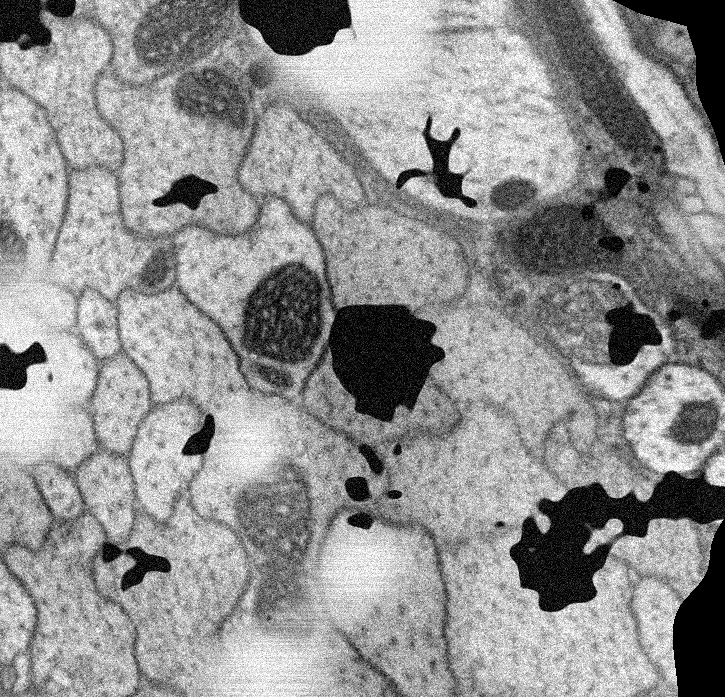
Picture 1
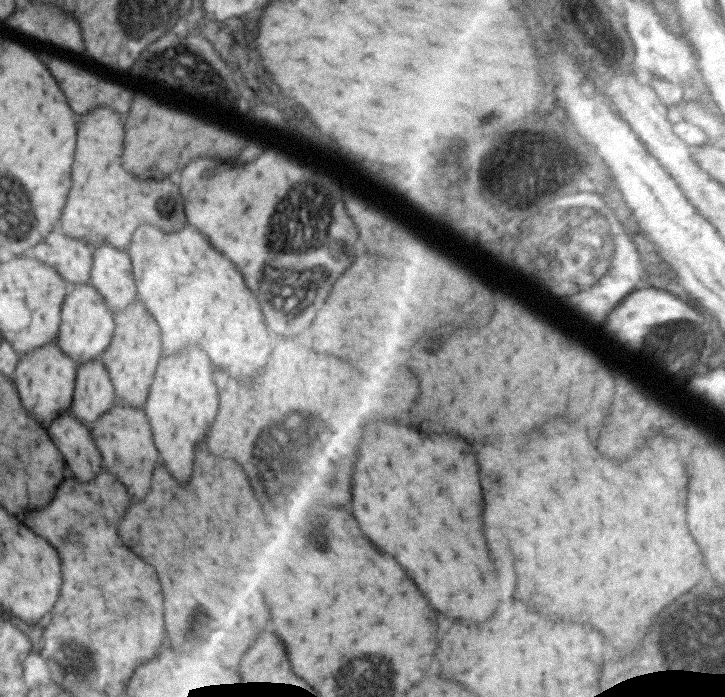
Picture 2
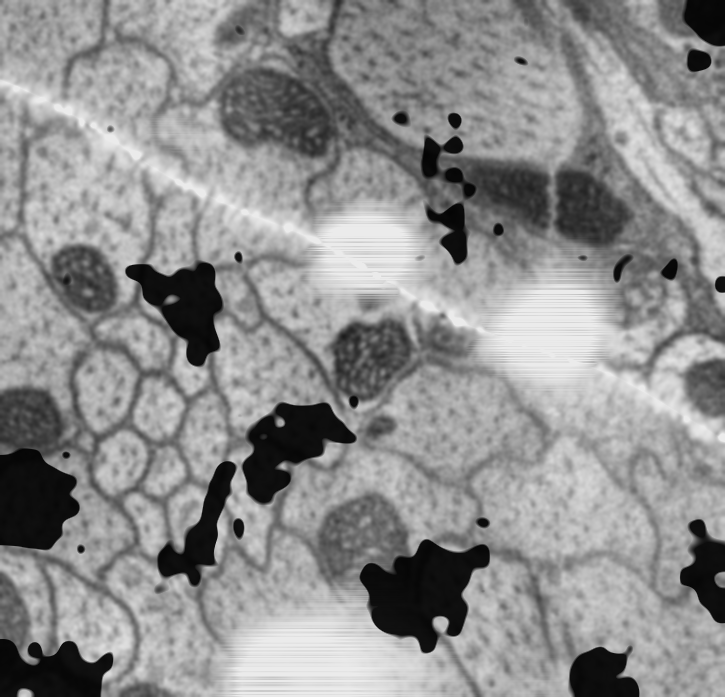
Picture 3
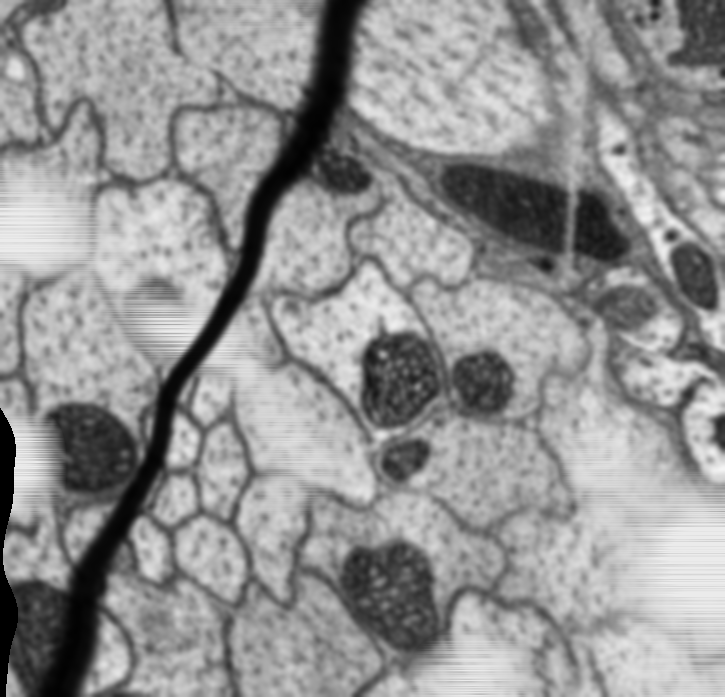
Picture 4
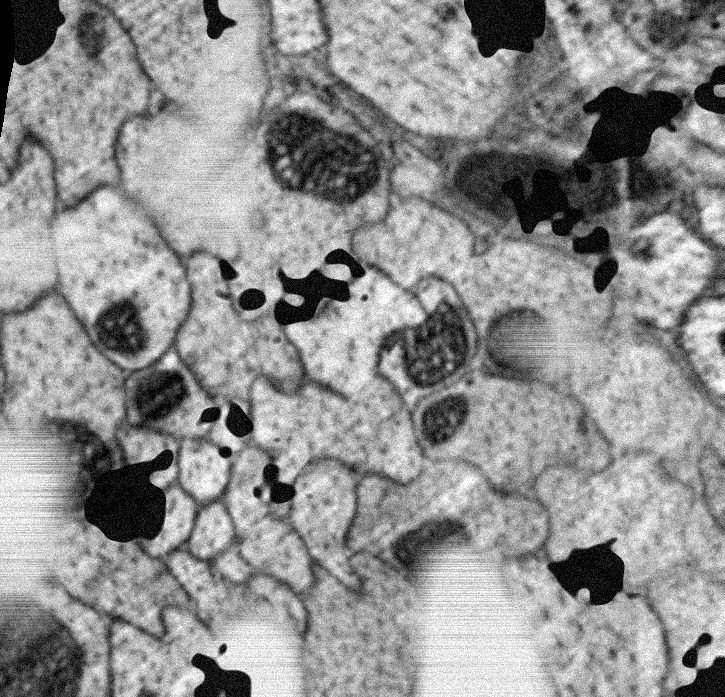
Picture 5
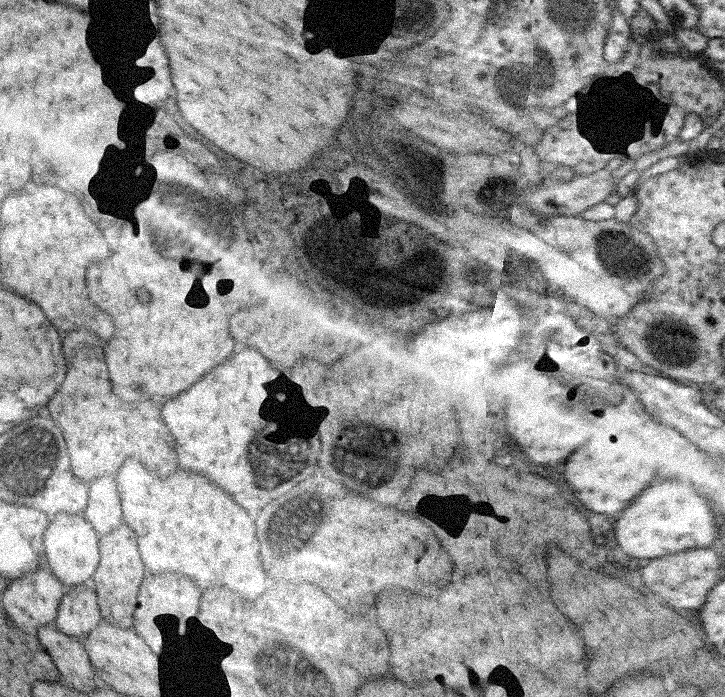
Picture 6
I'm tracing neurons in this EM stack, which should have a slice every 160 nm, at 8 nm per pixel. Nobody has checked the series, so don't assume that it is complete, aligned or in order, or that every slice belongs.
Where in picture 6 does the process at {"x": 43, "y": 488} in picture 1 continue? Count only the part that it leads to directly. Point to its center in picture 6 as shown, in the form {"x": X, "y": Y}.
{"x": 66, "y": 653}

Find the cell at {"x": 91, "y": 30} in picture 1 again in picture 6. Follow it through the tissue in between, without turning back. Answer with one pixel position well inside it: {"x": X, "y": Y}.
{"x": 45, "y": 241}

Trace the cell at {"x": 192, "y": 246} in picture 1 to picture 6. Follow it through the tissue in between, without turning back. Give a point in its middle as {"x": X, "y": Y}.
{"x": 243, "y": 426}

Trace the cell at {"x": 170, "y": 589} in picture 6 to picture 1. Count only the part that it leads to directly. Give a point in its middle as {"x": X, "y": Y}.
{"x": 165, "y": 456}

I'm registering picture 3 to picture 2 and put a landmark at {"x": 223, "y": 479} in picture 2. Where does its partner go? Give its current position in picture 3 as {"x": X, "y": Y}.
{"x": 295, "y": 534}

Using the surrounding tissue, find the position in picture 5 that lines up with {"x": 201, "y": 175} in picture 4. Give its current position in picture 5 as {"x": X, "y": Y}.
{"x": 143, "y": 162}

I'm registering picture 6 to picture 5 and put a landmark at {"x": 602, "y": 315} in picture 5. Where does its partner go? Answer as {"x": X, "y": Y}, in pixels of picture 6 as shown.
{"x": 451, "y": 409}

